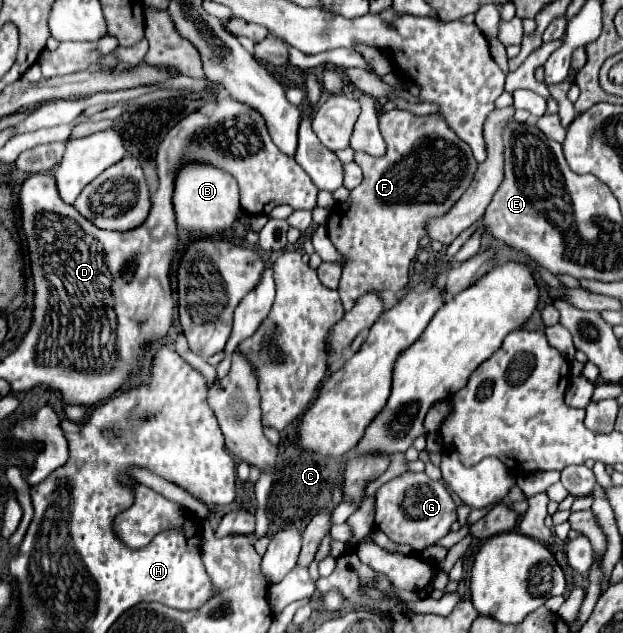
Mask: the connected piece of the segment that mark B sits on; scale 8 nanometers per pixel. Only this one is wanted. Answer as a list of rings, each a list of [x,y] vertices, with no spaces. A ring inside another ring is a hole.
[[[182,164],[182,168],[178,168],[178,176],[174,182],[172,204],[176,212],[176,222],[184,232],[188,232],[190,236],[214,236],[216,232],[230,228],[238,216],[238,184],[228,172],[222,172],[212,164]]]

